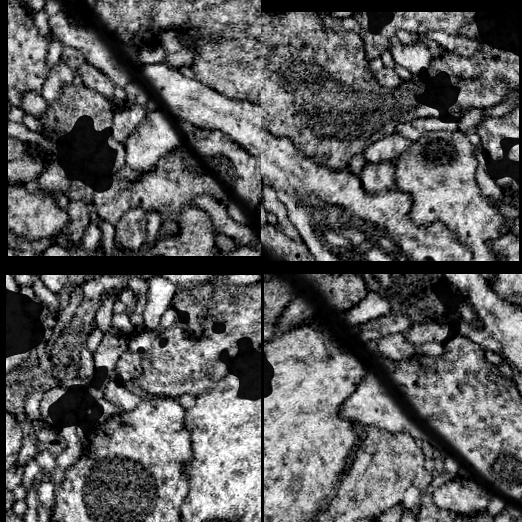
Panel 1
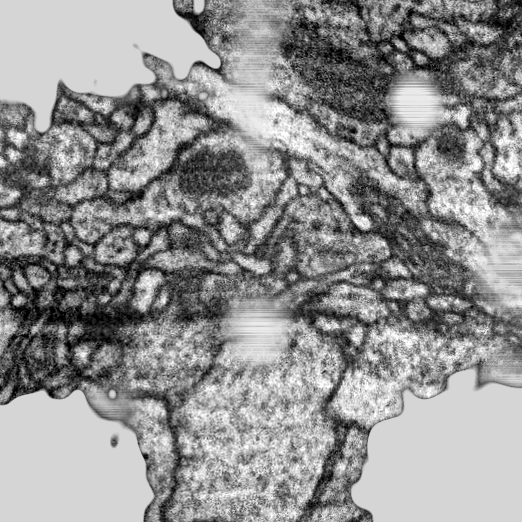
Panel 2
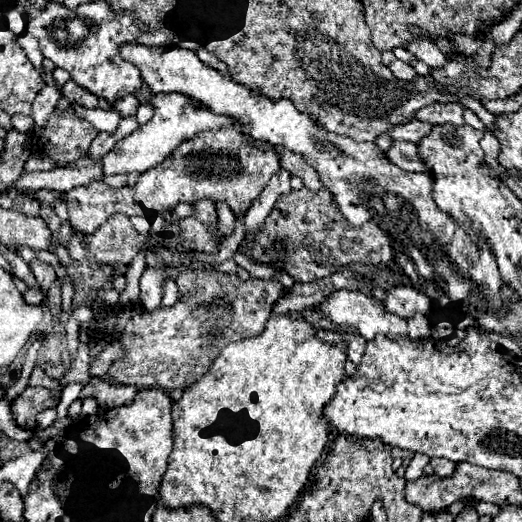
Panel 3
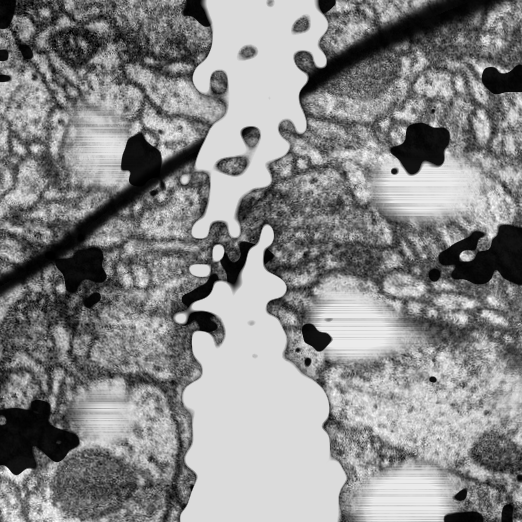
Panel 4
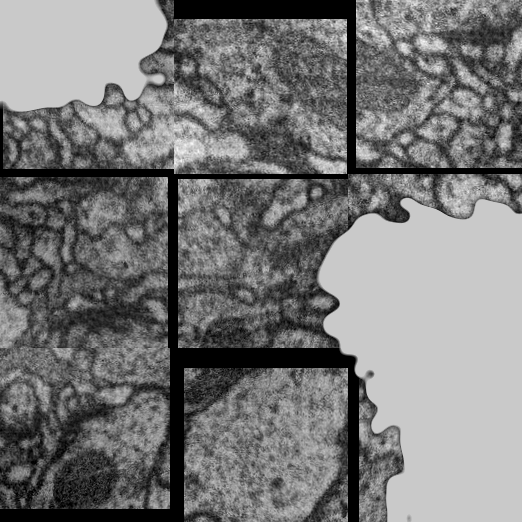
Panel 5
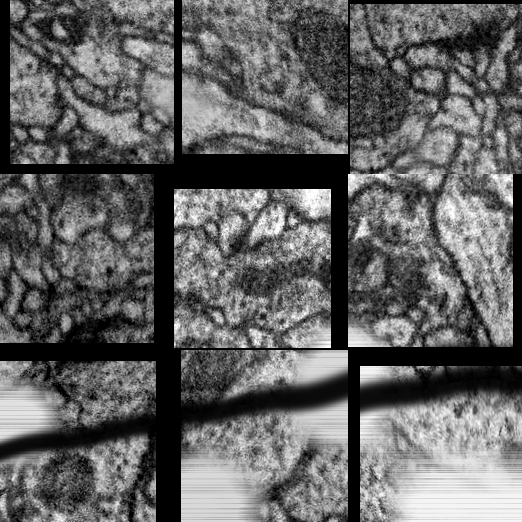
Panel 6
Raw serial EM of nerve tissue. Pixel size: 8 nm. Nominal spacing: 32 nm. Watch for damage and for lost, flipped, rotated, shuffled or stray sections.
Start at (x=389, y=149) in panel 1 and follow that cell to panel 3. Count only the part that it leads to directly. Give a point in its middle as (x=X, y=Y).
(x=410, y=133)

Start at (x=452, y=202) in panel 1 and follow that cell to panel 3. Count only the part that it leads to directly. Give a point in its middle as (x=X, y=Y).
(x=466, y=191)

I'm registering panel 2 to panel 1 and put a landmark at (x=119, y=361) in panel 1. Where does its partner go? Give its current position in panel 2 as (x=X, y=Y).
(x=98, y=354)

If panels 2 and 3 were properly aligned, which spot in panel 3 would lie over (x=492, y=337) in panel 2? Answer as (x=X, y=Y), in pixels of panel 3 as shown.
(x=490, y=354)

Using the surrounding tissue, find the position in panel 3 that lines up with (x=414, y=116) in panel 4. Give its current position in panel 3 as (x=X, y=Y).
(x=420, y=137)

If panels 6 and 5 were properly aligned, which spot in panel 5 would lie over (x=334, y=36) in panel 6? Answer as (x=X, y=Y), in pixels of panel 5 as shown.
(x=316, y=56)

